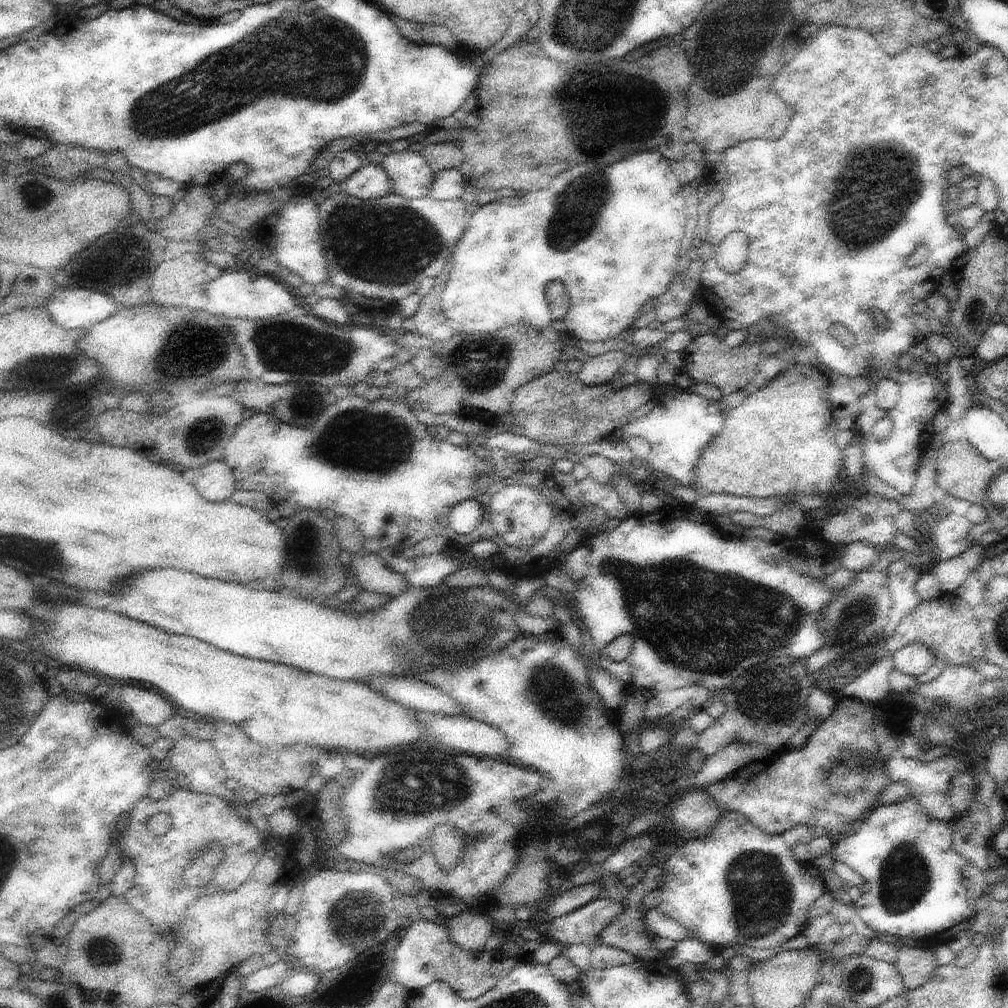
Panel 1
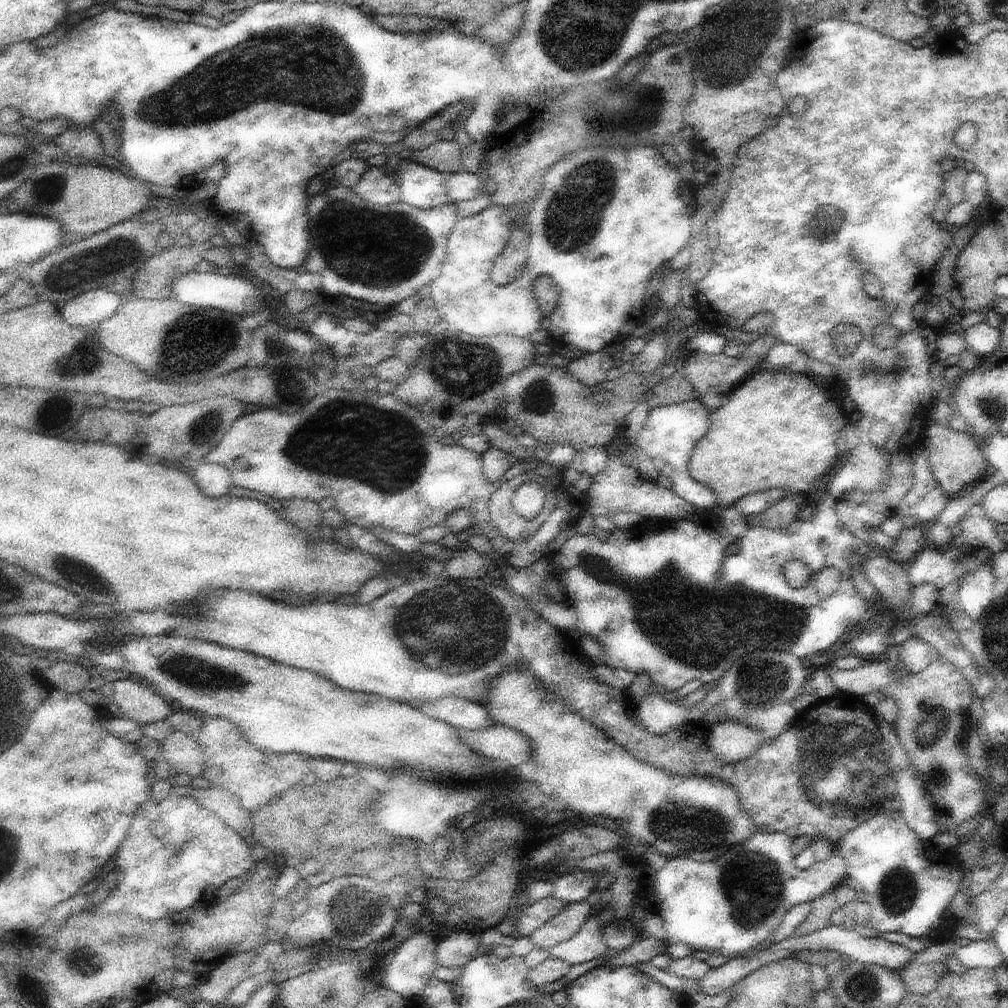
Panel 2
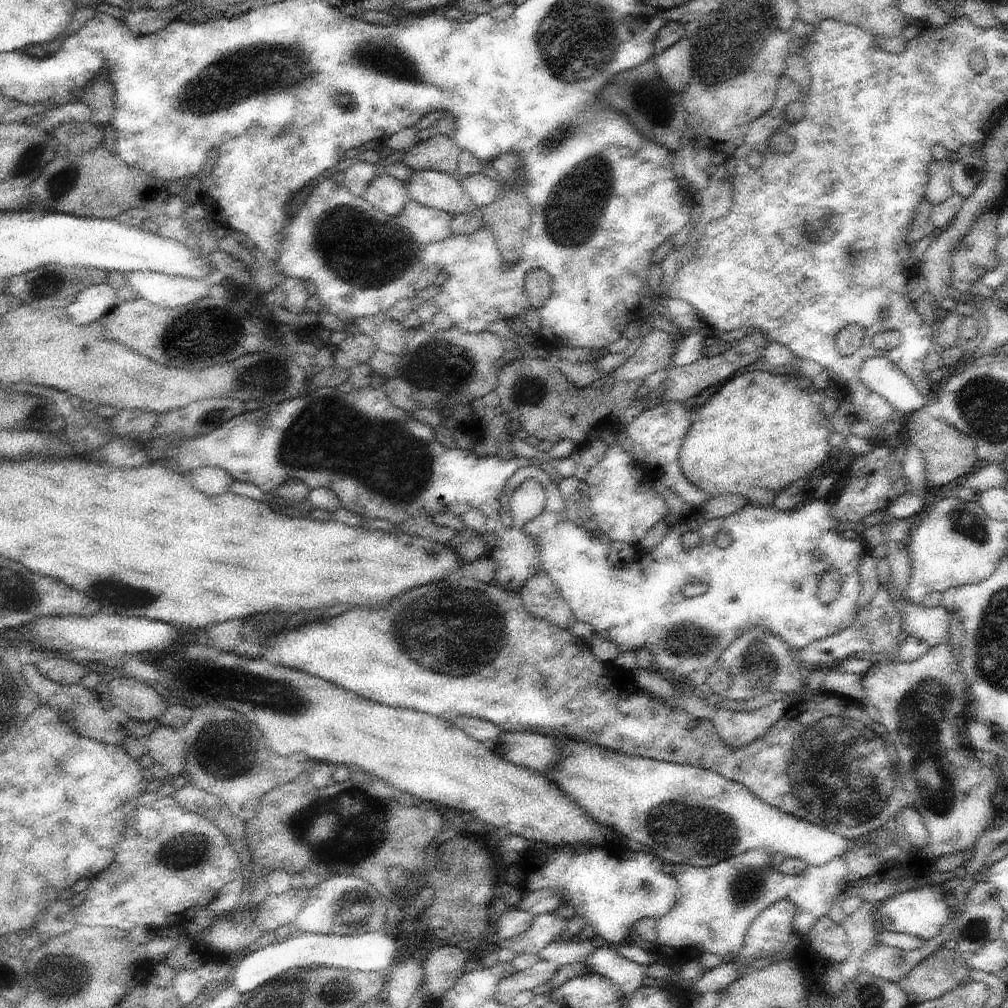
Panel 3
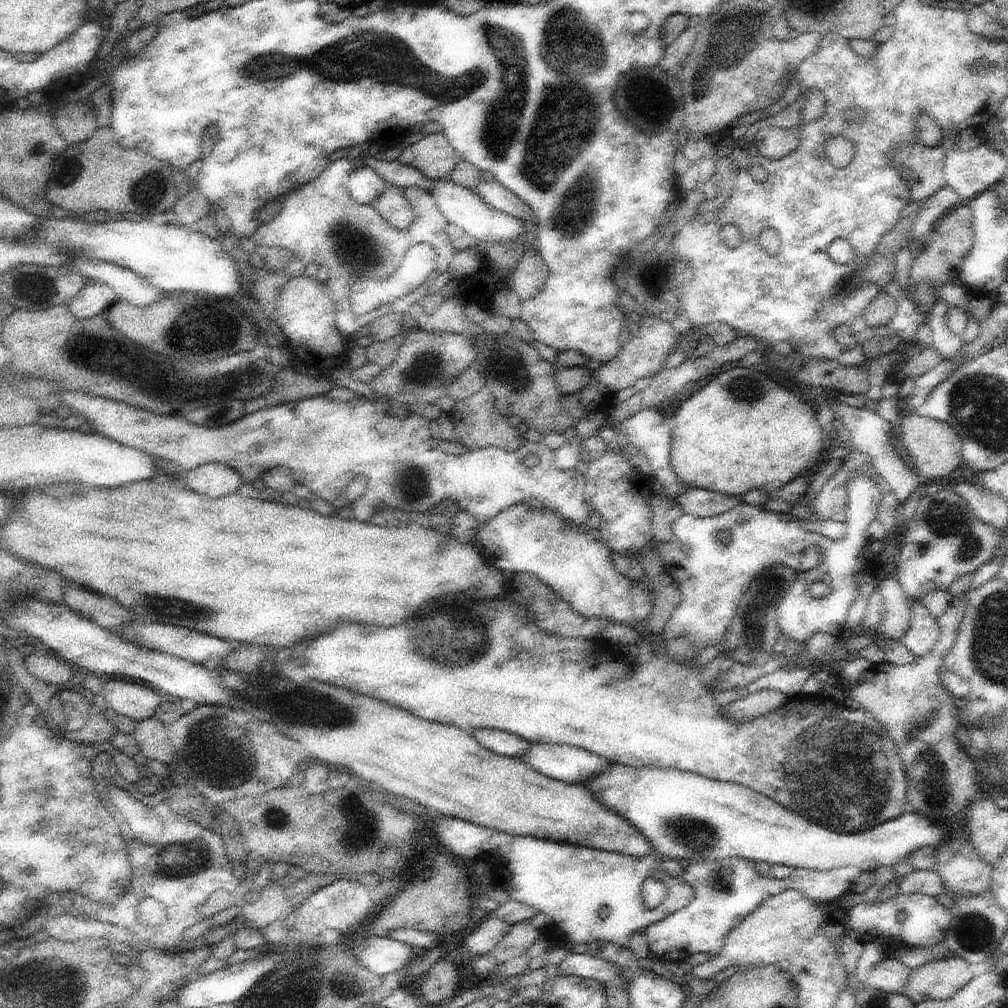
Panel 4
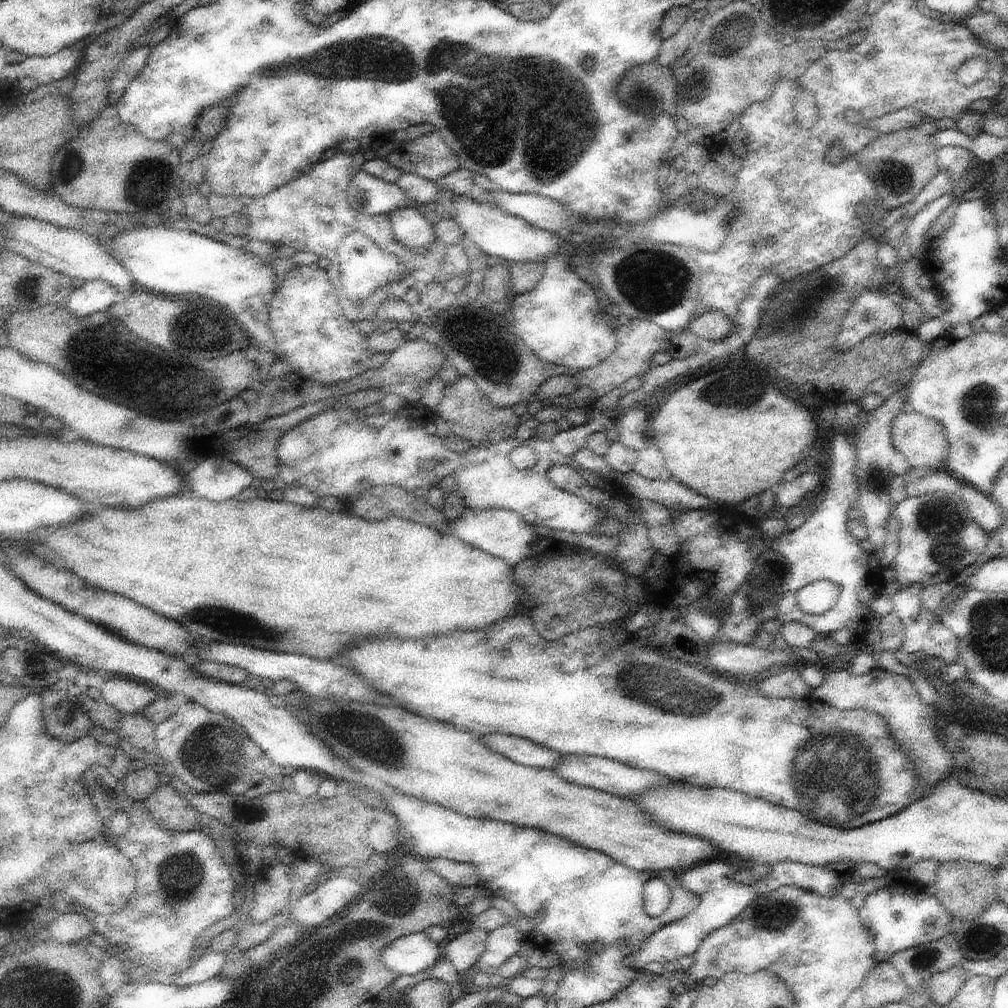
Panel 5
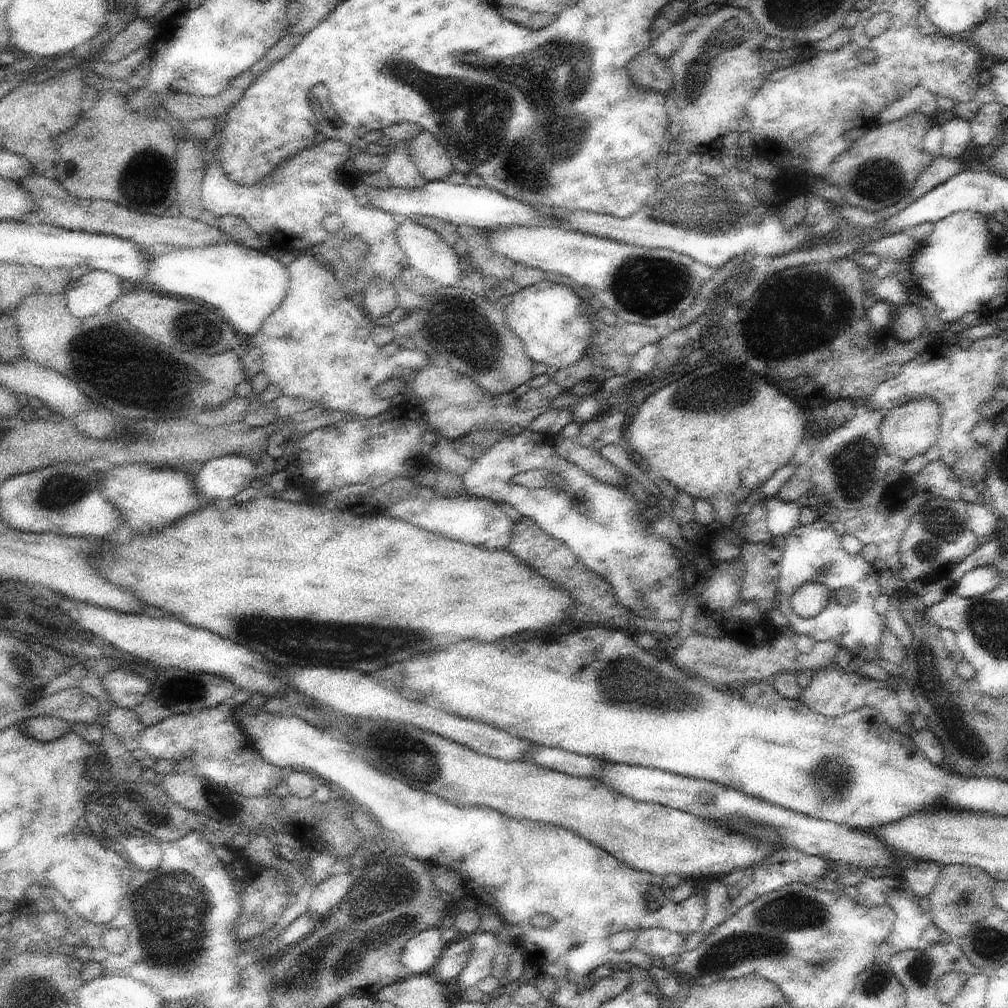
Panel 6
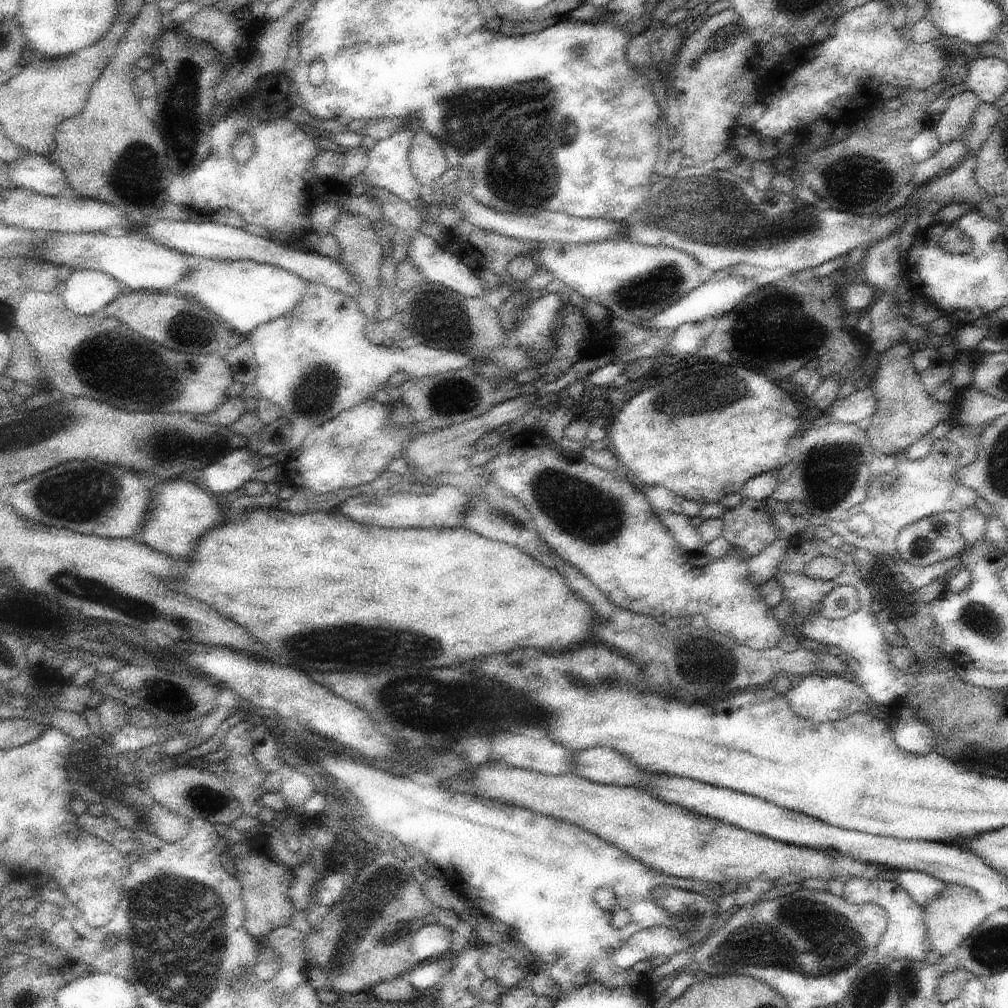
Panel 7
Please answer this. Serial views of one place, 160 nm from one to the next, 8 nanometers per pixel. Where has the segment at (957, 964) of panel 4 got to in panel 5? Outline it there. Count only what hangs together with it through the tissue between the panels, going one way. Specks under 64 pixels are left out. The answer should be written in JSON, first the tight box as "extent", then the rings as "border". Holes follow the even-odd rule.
{"extent":[925,966,970,1006],"border":[[[952,966],[934,974],[925,988],[933,1003],[946,1006],[958,995],[969,977],[970,972],[964,967]]]}

